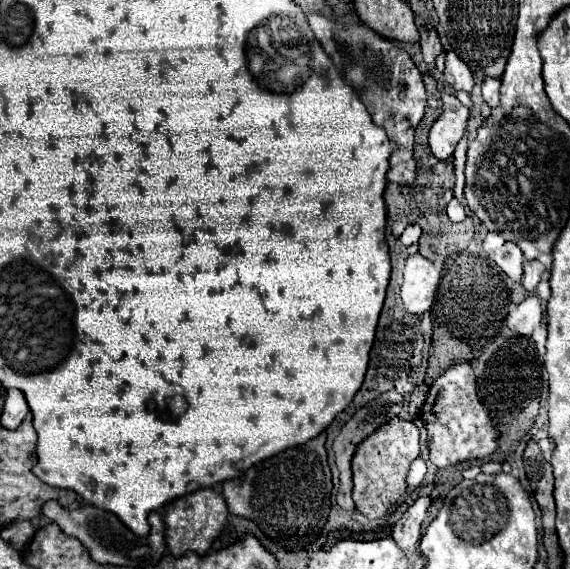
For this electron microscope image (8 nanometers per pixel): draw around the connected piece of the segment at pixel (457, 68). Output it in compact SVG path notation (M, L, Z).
M446 51L446 69L444 69L444 77L446 81L456 89L456 91L472 91L474 87L474 79L472 79L472 71L468 69L468 65L464 61L460 61L460 57L454 51Z

